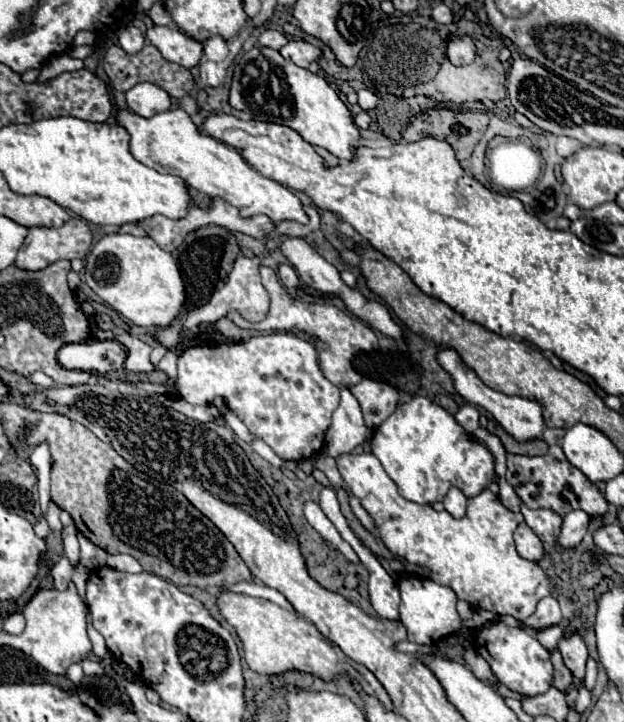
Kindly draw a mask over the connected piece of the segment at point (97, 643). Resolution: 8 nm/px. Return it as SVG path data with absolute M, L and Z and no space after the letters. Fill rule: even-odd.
M87 613L87 635L89 635L91 643L93 643L93 653L95 653L97 657L105 657L105 655L107 655L105 641L103 641L103 637L93 629L93 625L91 625L91 615L89 615L89 613Z

